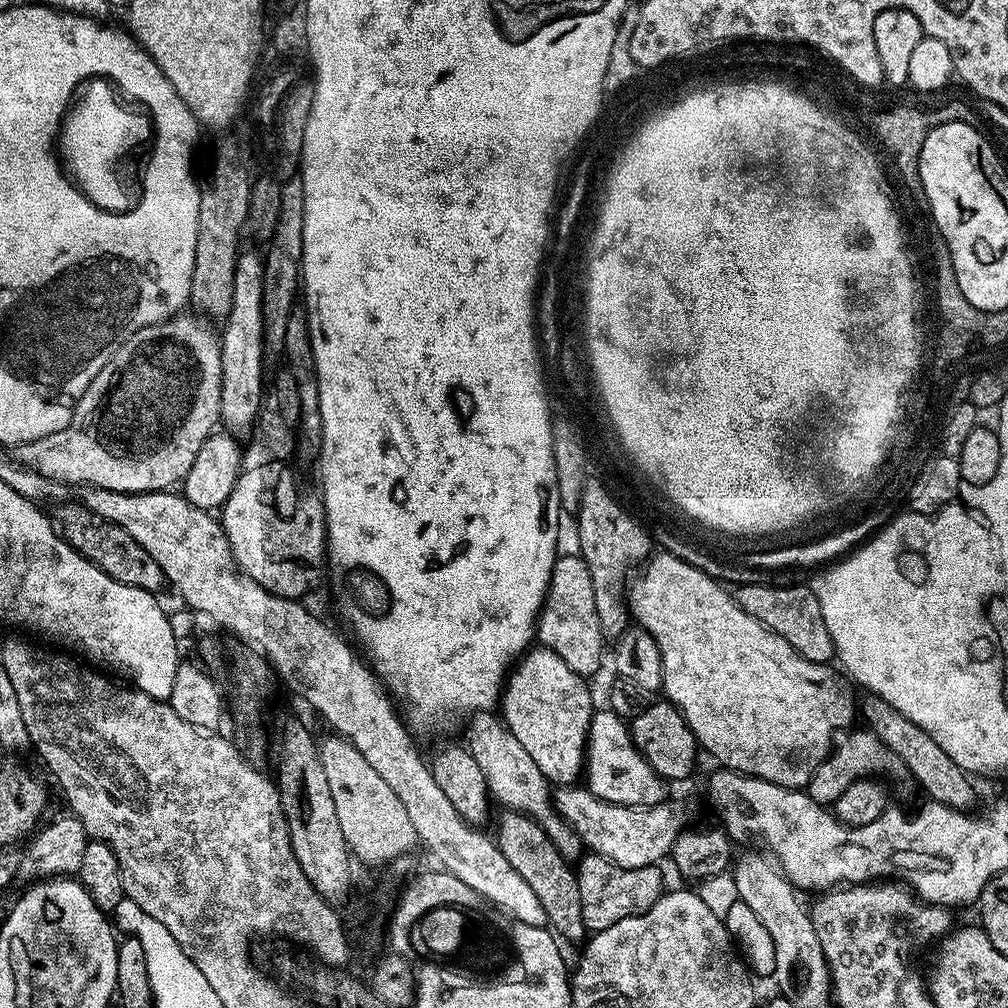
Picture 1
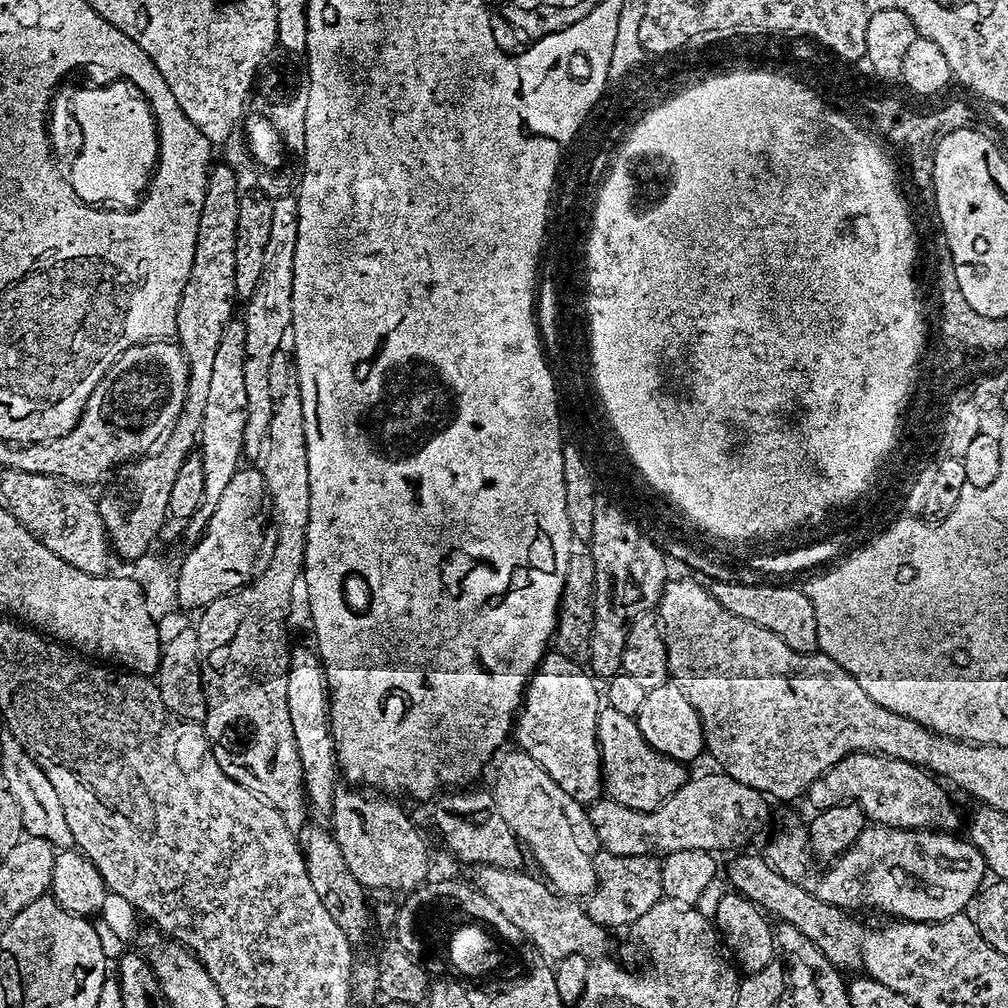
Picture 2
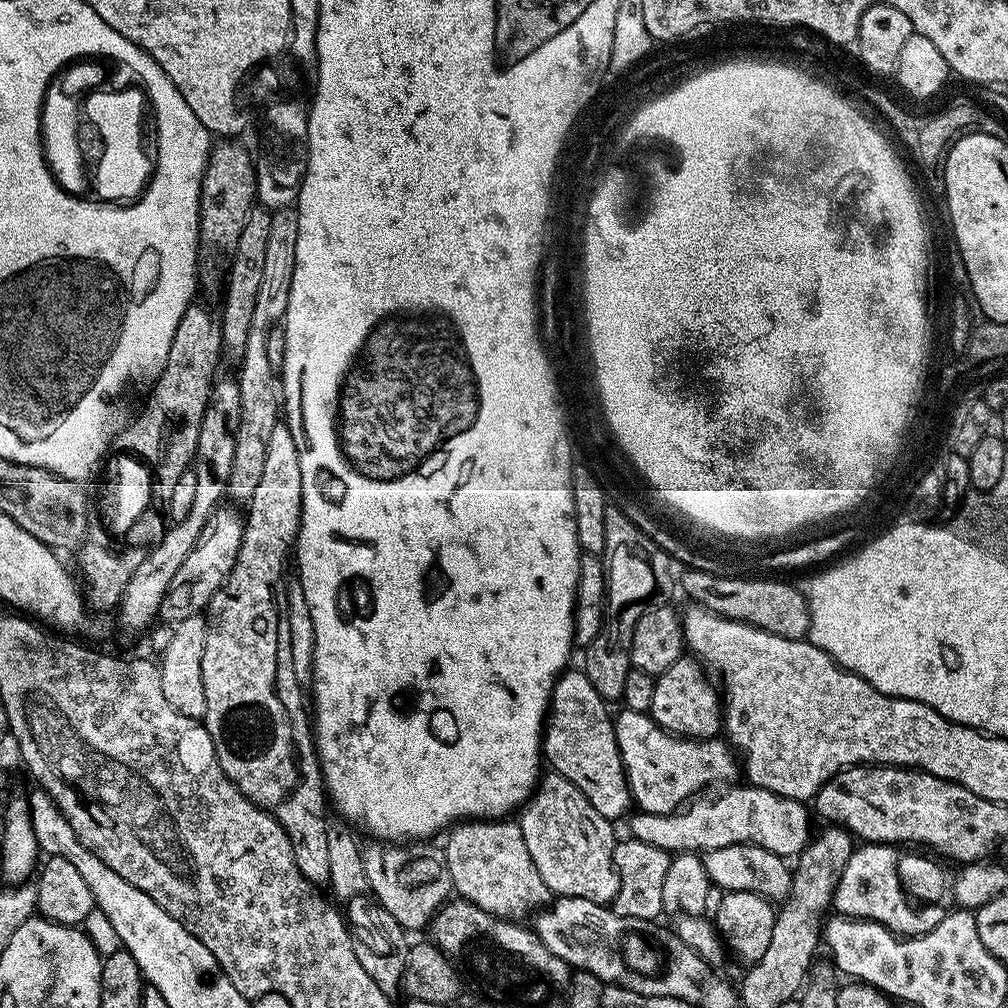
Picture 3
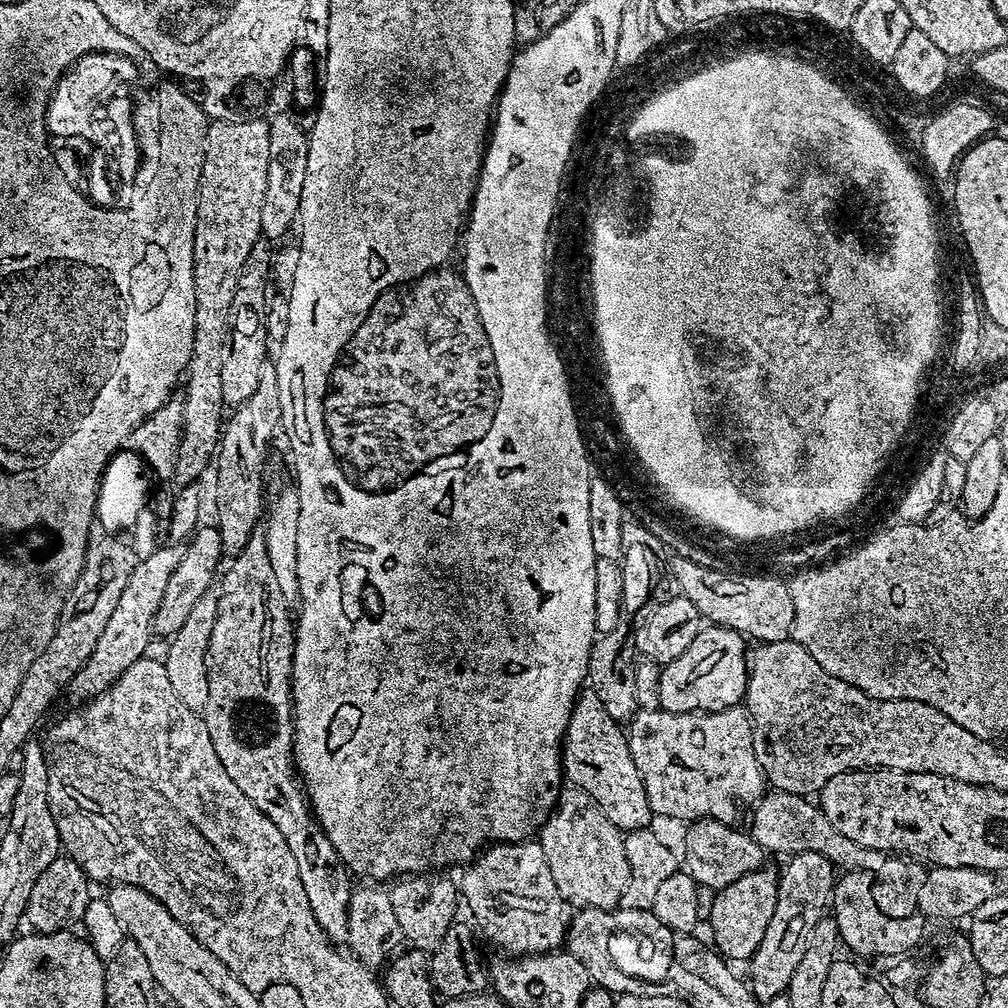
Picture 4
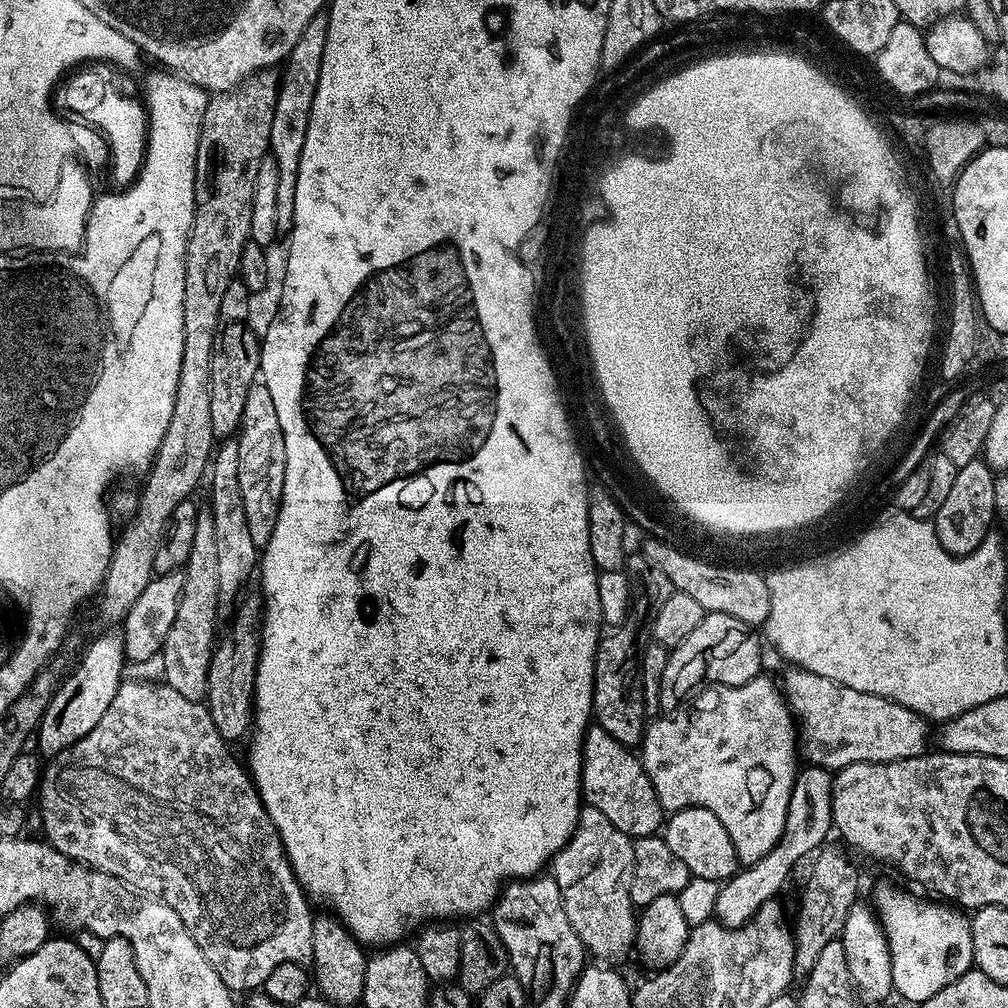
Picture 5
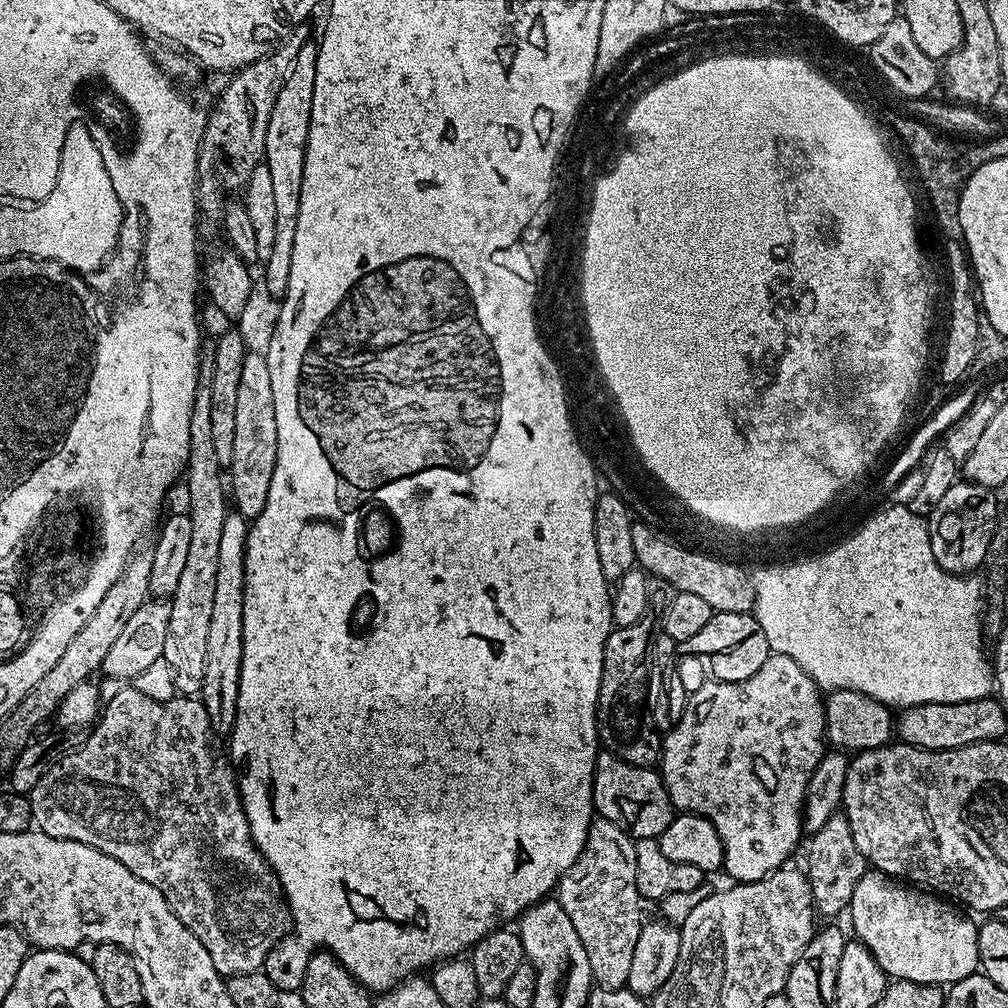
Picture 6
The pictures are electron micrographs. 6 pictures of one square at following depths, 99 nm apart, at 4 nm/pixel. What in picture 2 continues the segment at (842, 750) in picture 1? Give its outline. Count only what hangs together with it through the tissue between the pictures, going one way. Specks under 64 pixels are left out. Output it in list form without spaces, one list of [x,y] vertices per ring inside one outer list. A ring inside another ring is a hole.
[[[852,752],[810,785],[806,800],[816,810],[839,804],[859,804],[865,817],[876,826],[955,833],[960,824],[960,812],[947,791],[949,789],[937,777],[916,764],[870,752]]]

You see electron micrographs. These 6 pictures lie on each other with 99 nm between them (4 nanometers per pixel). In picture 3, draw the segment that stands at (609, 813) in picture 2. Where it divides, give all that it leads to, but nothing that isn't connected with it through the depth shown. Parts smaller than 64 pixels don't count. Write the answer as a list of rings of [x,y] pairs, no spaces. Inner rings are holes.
[[[736,786],[725,787],[728,789],[717,796],[697,795],[687,806],[669,812],[666,816],[637,811],[636,816],[627,817],[627,835],[634,840],[650,842],[650,846],[658,846],[669,854],[679,854],[685,850],[703,854],[735,844],[762,846],[785,858],[794,858],[804,851],[812,829],[810,830],[807,805],[803,801],[786,799],[765,788],[732,787]]]

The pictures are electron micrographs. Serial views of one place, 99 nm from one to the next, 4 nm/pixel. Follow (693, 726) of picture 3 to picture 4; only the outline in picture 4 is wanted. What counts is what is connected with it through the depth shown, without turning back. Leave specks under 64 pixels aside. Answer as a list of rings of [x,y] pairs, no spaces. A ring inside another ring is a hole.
[[[719,626],[701,627],[698,638],[690,642],[686,654],[660,669],[660,707],[666,712],[717,712],[737,707],[745,699],[750,675],[750,652],[744,649],[745,637]]]

